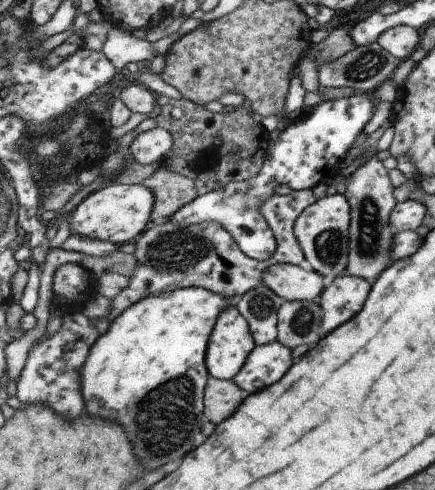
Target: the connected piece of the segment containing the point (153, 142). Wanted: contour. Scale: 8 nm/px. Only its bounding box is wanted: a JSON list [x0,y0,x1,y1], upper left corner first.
[130,126,173,165]

